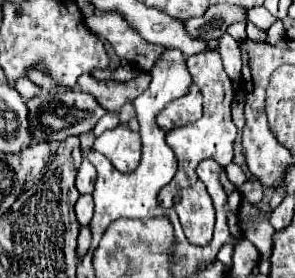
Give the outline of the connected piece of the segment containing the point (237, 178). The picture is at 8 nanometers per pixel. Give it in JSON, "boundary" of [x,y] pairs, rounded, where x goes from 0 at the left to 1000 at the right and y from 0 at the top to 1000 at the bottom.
{"boundary":[[[783,583],[783,590],[776,590],[763,612],[769,612],[769,633],[776,633],[776,647],[783,647],[783,655],[790,655],[803,676],[810,676],[810,669],[817,669],[817,662],[837,647],[831,619],[824,619],[824,612],[817,612],[817,604],[810,604],[797,583]]]}

